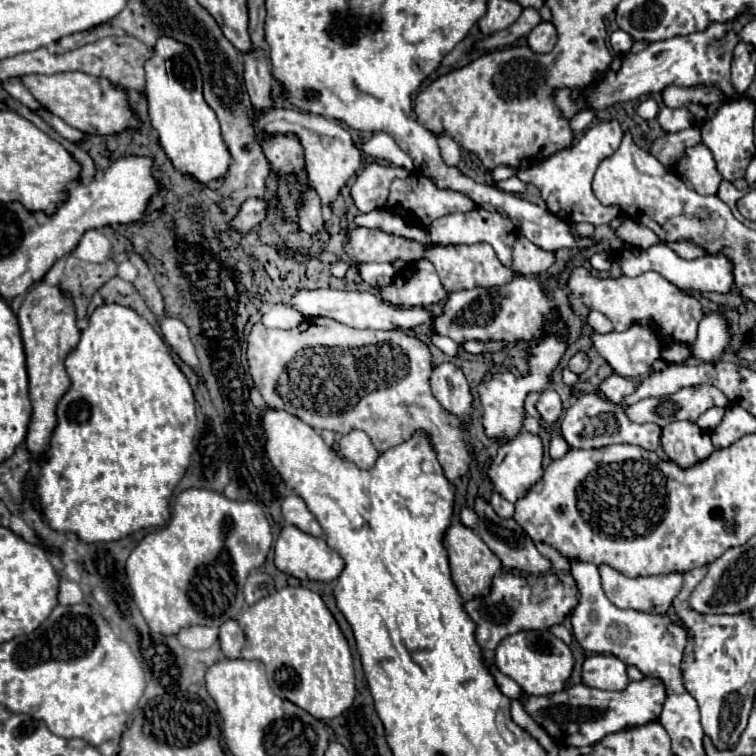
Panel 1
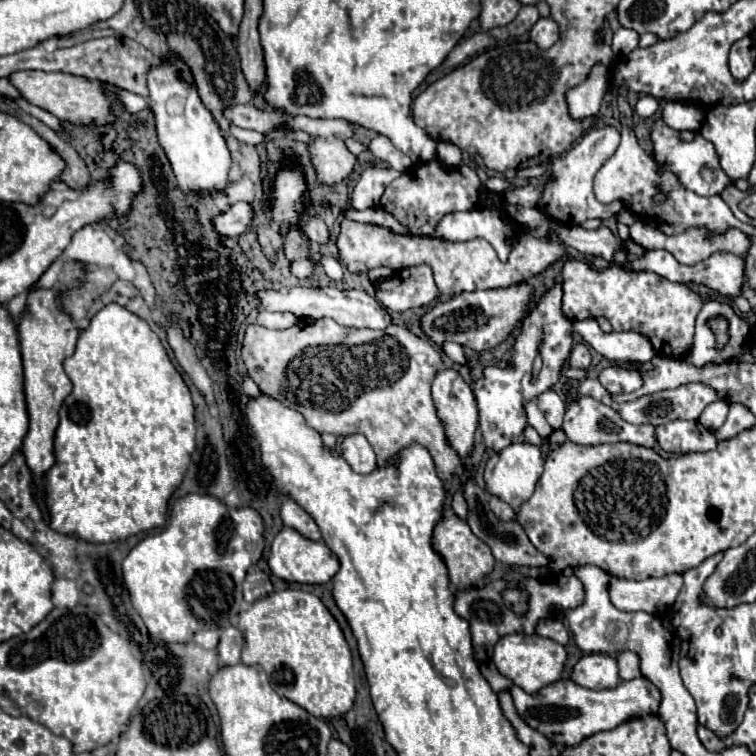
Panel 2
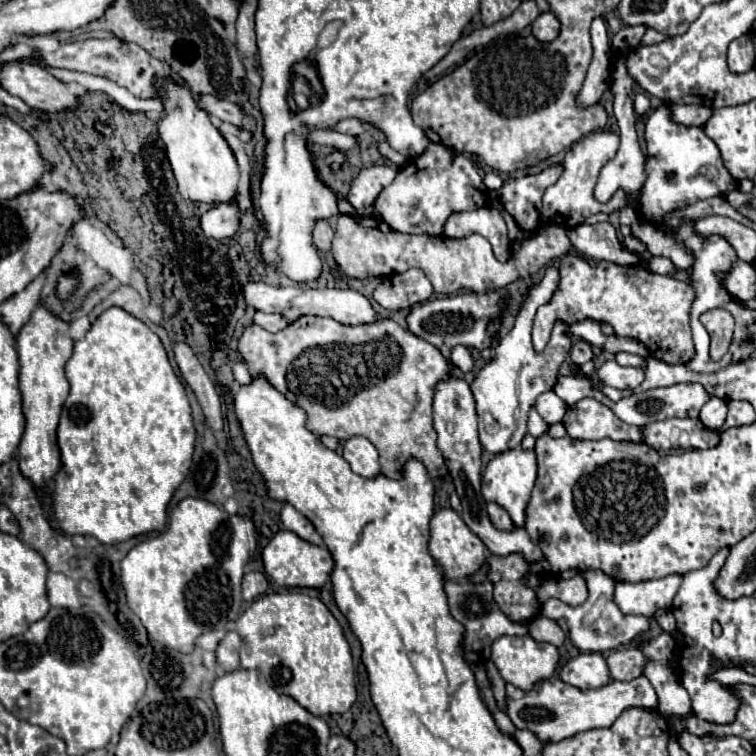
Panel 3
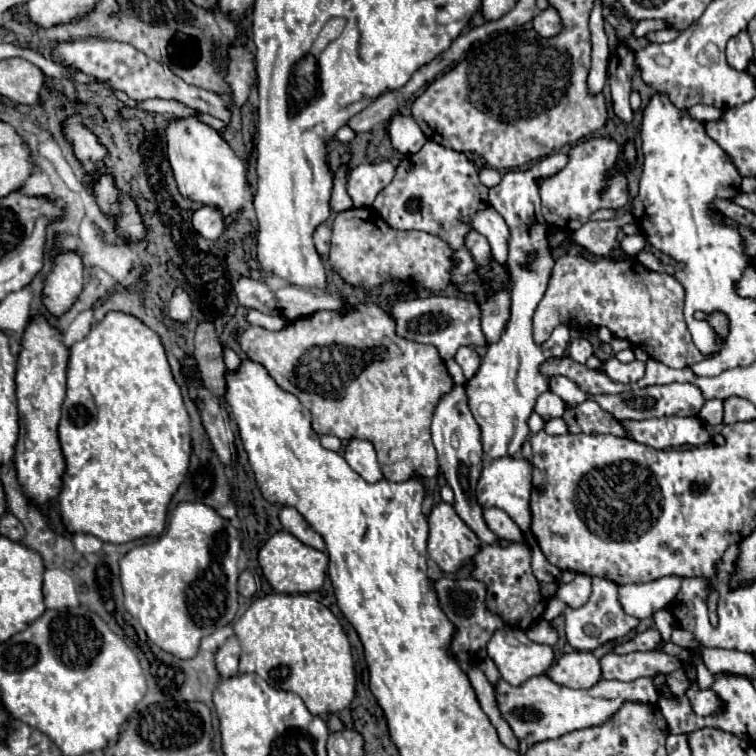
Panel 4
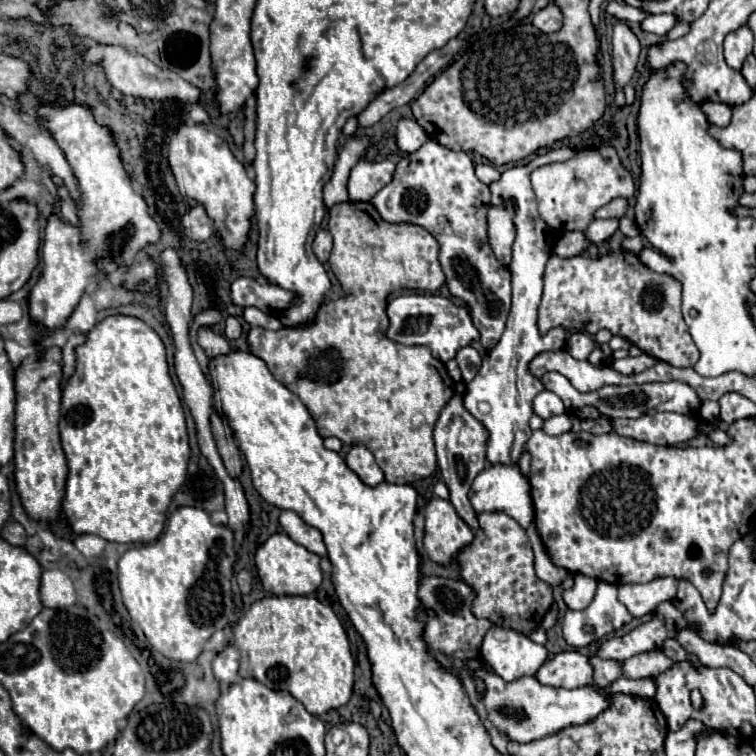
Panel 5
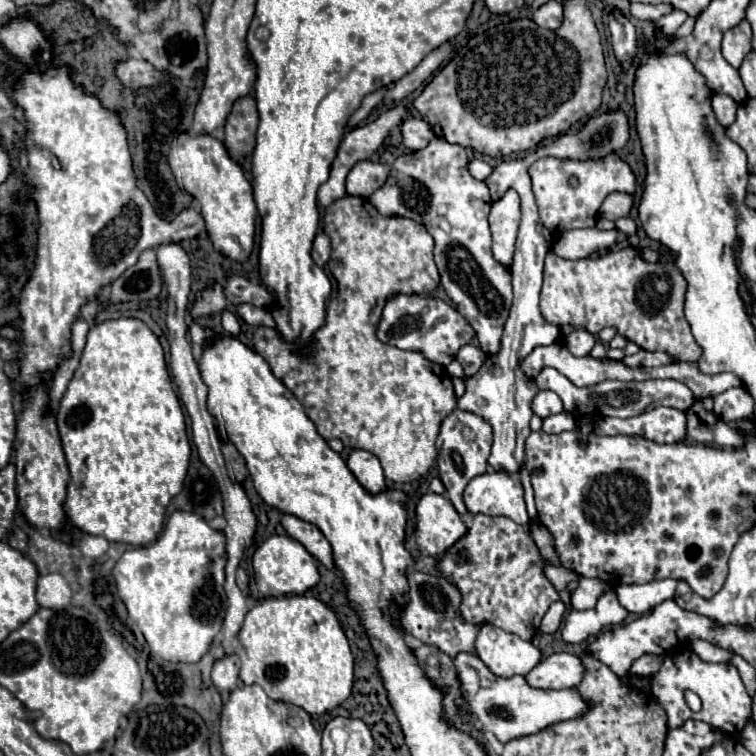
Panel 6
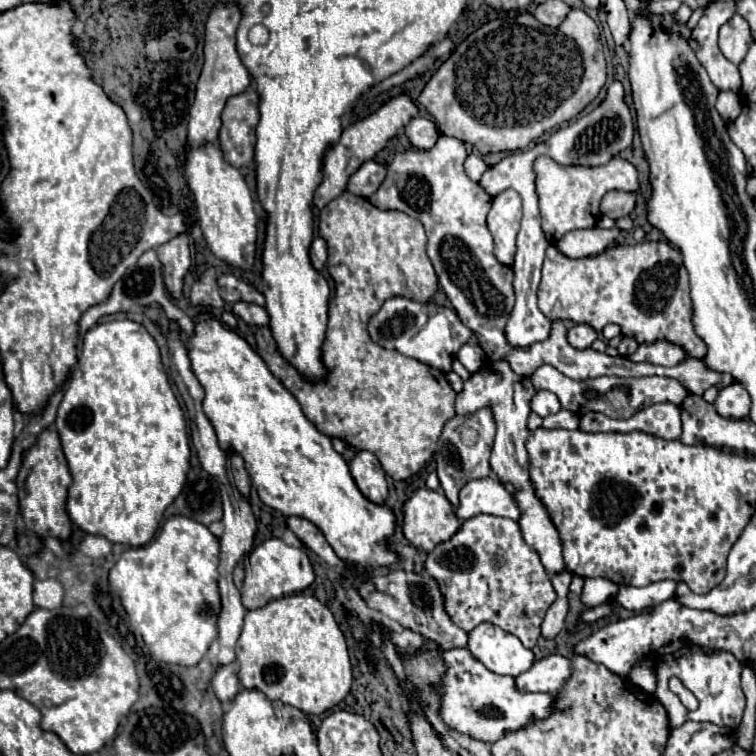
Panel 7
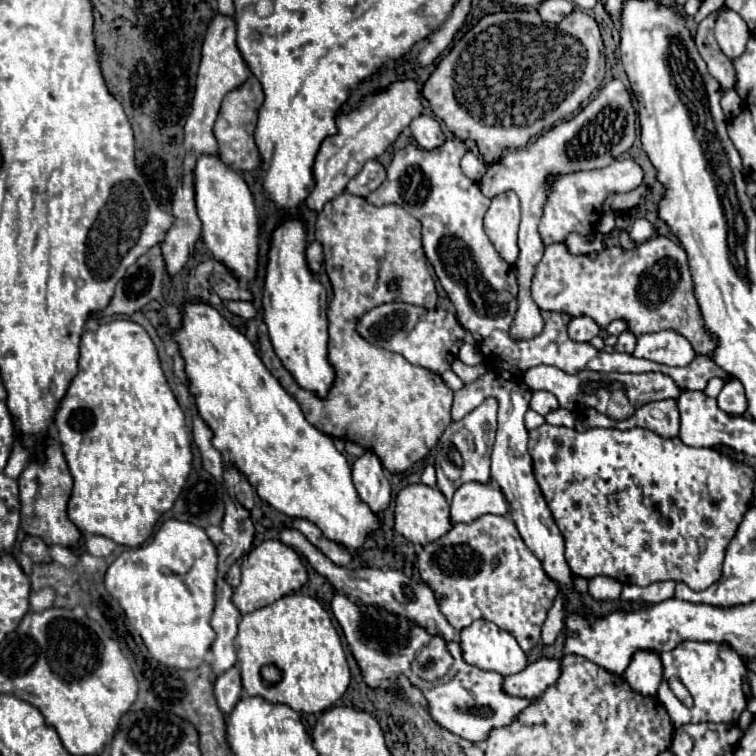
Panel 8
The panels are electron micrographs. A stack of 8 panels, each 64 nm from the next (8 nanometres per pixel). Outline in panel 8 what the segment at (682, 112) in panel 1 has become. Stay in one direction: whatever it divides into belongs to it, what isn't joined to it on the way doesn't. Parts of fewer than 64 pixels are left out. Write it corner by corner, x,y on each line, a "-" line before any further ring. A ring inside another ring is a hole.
726,90
724,92
724,96
722,96
722,110
730,118
734,118
734,116
738,116
738,112
742,112
742,100
740,100
736,90

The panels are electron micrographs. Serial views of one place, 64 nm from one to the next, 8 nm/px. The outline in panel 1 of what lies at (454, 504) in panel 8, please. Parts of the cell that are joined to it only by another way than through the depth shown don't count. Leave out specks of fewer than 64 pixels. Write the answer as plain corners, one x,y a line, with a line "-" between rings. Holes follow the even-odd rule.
522,432
512,442
506,442
498,448
492,464
488,466
488,478
492,488
502,494
508,502
518,502
526,492
542,478
542,442
536,434

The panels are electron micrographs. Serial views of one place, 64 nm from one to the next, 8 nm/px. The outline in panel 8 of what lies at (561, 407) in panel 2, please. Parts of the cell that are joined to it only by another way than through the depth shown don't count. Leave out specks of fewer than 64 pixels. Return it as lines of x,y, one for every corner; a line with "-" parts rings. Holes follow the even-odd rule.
532,392
532,400
530,400
530,408
542,416
546,416
548,412
558,408
558,400
554,394
550,392

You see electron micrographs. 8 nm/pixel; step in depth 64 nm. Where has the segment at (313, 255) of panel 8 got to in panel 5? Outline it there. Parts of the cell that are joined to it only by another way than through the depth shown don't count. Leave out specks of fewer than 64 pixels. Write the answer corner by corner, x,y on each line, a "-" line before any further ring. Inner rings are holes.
320,230
314,238
314,254
320,262
326,262
332,250
332,236
328,230

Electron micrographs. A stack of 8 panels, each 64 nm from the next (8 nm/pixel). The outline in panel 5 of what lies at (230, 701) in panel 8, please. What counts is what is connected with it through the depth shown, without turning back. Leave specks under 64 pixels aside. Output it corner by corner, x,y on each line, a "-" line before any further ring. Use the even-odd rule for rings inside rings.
228,644
212,662
212,672
214,678
222,684
222,686
230,686
238,680
238,650

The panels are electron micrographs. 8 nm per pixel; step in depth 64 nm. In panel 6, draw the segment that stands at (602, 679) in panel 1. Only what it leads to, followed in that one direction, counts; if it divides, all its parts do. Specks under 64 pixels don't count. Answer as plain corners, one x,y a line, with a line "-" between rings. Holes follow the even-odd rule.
552,654
538,662
526,676
528,686
542,690
574,688
582,680
582,662
572,654

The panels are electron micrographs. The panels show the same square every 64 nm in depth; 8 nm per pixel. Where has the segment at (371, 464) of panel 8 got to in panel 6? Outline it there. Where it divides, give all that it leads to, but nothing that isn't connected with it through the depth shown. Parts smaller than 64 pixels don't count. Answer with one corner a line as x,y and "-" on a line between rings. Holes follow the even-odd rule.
354,450
348,458
348,468
370,494
380,494
386,490
386,480
378,458
366,450

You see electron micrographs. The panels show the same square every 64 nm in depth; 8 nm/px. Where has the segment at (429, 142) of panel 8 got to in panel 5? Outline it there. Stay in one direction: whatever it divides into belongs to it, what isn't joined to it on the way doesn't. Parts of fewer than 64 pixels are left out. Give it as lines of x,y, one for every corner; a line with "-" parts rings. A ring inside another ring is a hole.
414,118
398,122
396,142
398,142
398,148
402,152
416,152
426,140
428,140
426,130

